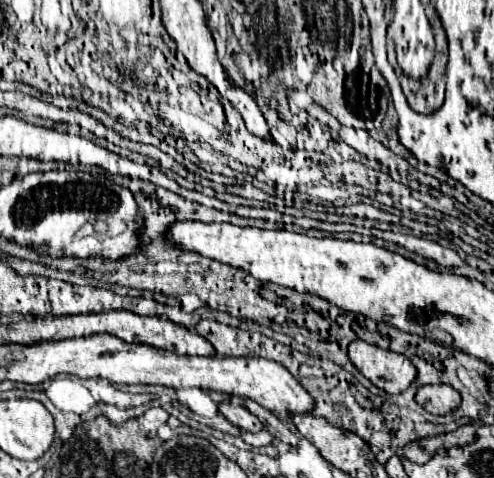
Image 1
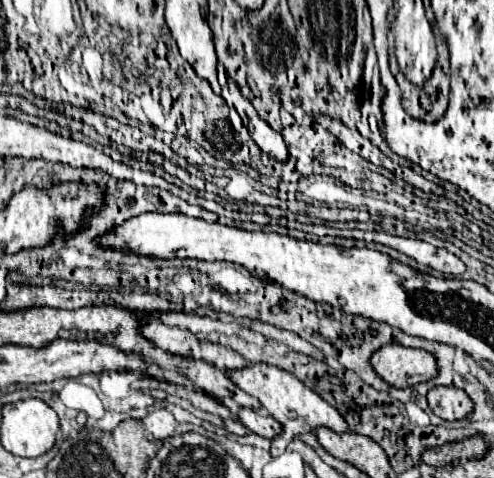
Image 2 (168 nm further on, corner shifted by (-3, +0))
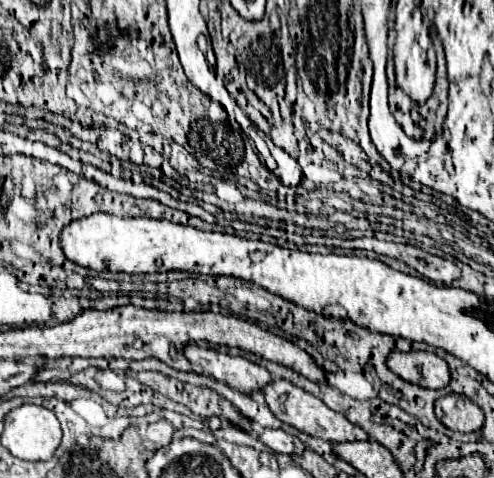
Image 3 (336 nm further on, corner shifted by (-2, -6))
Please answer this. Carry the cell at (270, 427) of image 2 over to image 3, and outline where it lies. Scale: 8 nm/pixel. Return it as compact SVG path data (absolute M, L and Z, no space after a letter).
M266 428L264 434L260 436L260 440L270 448L274 450L276 454L302 454L306 450L306 446L292 434L286 434L284 430L270 430Z

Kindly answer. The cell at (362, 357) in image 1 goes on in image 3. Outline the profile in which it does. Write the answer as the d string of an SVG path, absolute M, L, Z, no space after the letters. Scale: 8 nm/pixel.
M392 352L388 368L422 388L444 388L450 382L448 364L432 352Z

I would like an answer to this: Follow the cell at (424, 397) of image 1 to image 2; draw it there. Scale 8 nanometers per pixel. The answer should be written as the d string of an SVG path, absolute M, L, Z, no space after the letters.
M435 386L433 390L429 390L427 400L433 414L447 422L461 420L473 410L473 402L465 394L465 390L455 386Z

